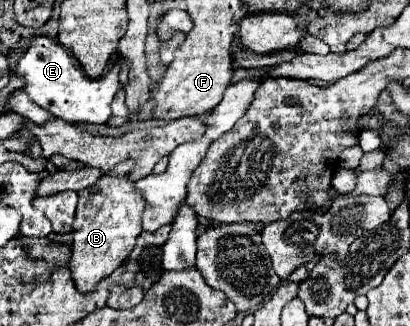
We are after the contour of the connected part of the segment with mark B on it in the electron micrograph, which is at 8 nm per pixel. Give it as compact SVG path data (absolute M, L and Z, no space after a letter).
M132 159L120 163L112 173L102 175L92 187L78 191L78 209L72 223L72 261L70 273L76 289L80 293L90 293L96 285L118 269L132 253L136 237L142 233L142 211L144 199L134 189L134 183L128 179L128 171L134 167Z

